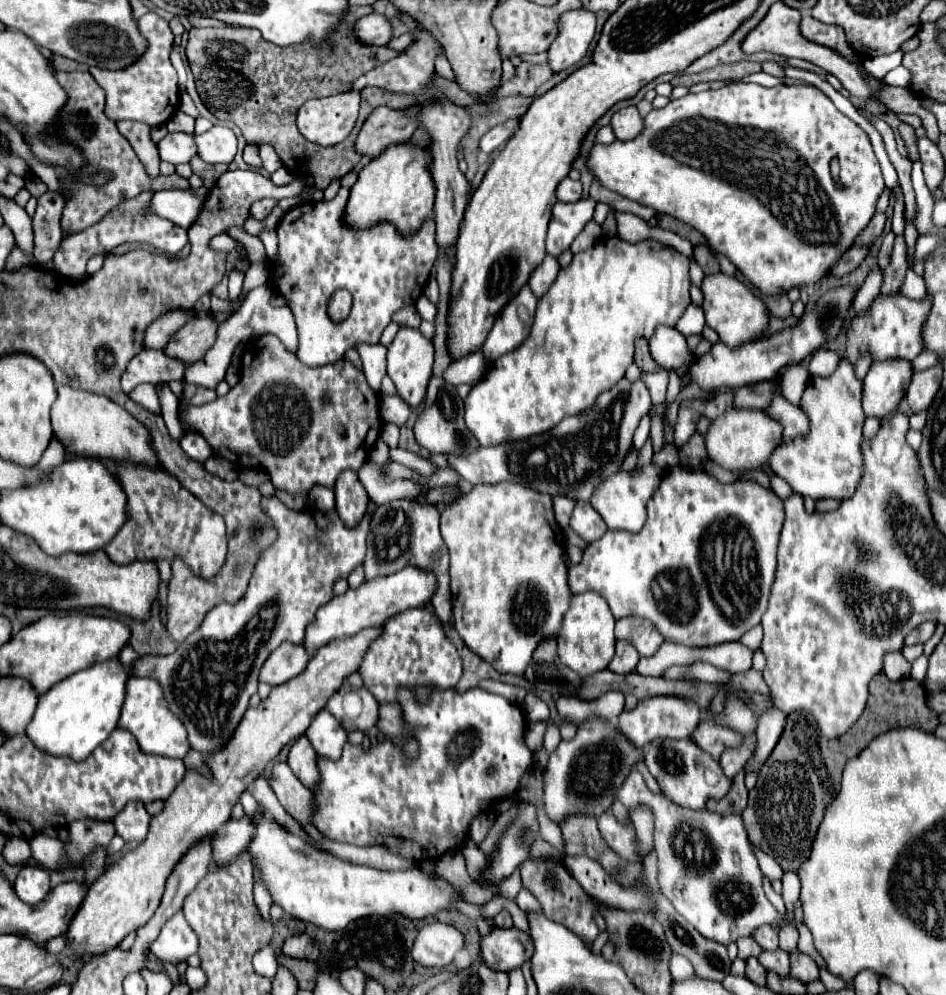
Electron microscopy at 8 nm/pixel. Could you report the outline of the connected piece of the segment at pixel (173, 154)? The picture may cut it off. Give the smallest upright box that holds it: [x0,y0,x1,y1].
[158,133,196,165]

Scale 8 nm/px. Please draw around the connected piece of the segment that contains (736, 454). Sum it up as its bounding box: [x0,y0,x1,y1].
[706,409,782,471]

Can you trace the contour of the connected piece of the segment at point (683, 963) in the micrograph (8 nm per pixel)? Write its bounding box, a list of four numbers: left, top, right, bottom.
[670,953,694,979]

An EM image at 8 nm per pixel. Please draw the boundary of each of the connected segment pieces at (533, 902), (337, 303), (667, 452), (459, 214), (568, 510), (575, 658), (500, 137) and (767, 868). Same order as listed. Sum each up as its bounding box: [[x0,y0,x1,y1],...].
[[516,889,542,913],[328,289,352,323],[651,444,679,468],[418,103,470,265],[554,497,576,529],[556,591,616,677],[480,117,520,153],[754,847,784,881]]

